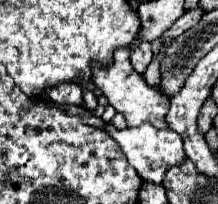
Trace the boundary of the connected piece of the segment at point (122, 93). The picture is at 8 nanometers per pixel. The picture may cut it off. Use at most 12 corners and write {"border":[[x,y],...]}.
{"border":[[130,50],[94,62],[92,84],[128,126],[168,128],[170,100],[134,72]]}

